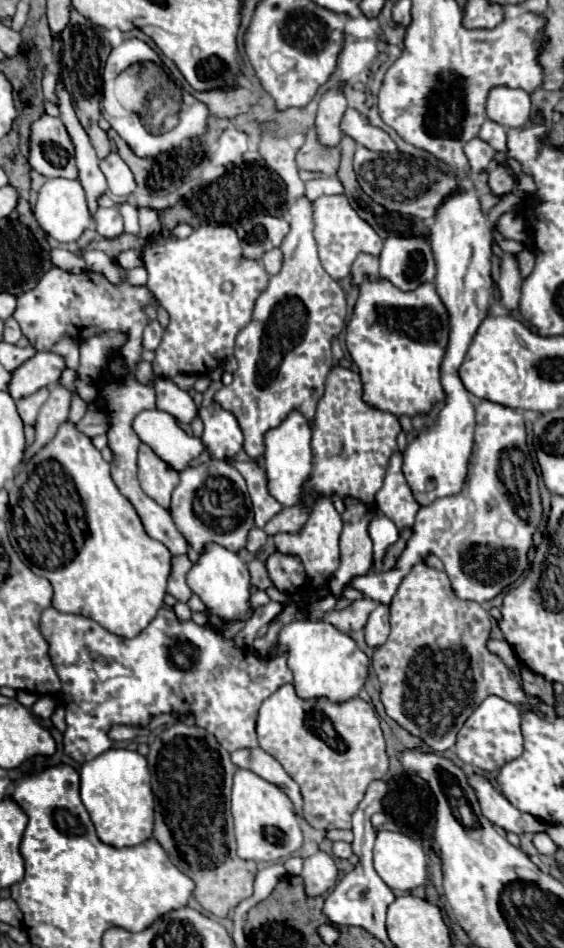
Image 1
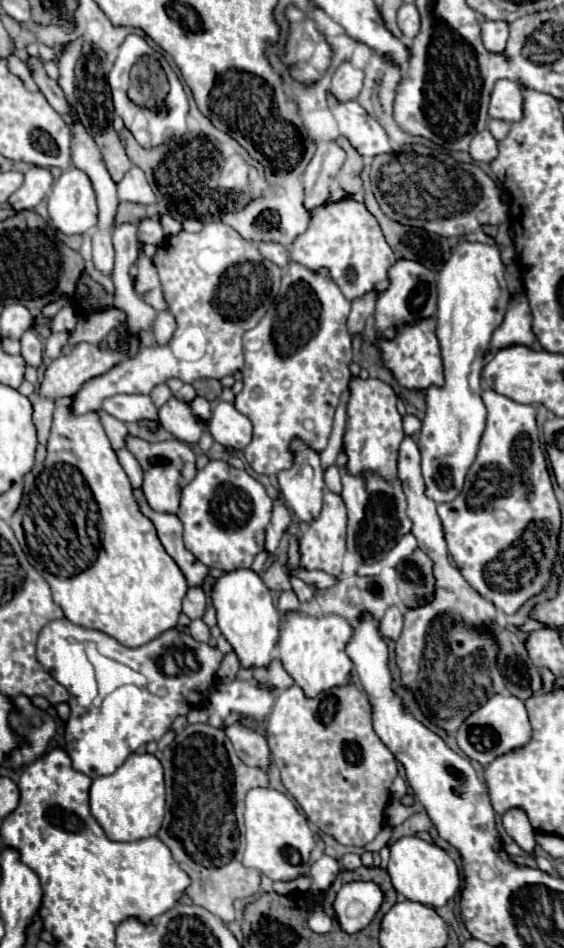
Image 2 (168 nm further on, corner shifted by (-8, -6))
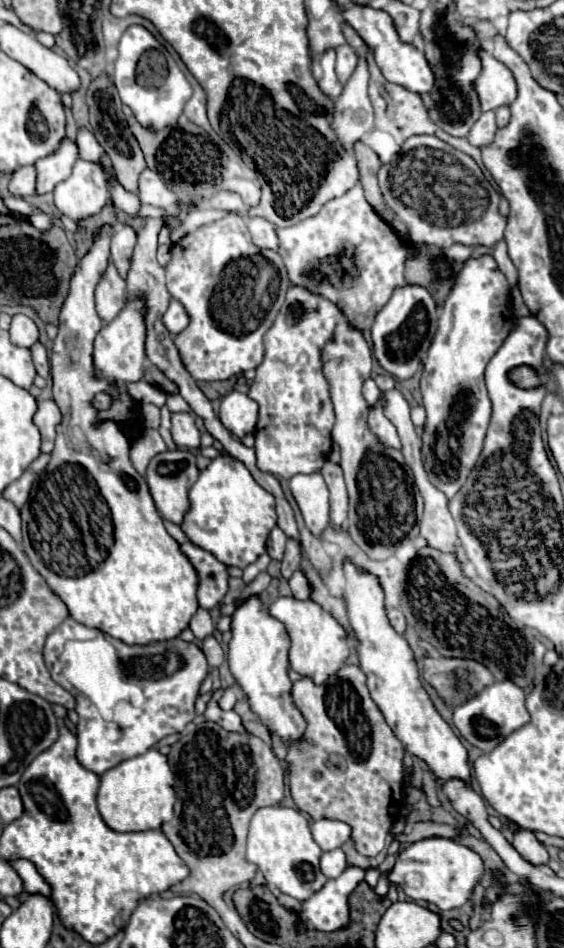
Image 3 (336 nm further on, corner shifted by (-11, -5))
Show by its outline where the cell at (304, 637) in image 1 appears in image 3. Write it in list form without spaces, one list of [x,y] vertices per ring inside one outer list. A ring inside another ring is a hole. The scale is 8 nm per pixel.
[[[279,597],[269,605],[269,615],[281,621],[291,637],[291,651],[289,661],[291,667],[299,675],[313,677],[317,685],[325,683],[329,675],[337,673],[337,669],[347,661],[349,657],[349,639],[347,631],[327,613],[321,609],[315,601],[299,601],[295,597]]]

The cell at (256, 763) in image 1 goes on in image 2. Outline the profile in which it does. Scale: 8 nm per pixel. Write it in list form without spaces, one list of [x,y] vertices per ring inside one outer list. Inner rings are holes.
[[[234,724],[226,728],[226,736],[236,746],[236,752],[244,764],[260,766],[260,770],[270,772],[270,748],[262,734],[248,730],[242,724]]]

